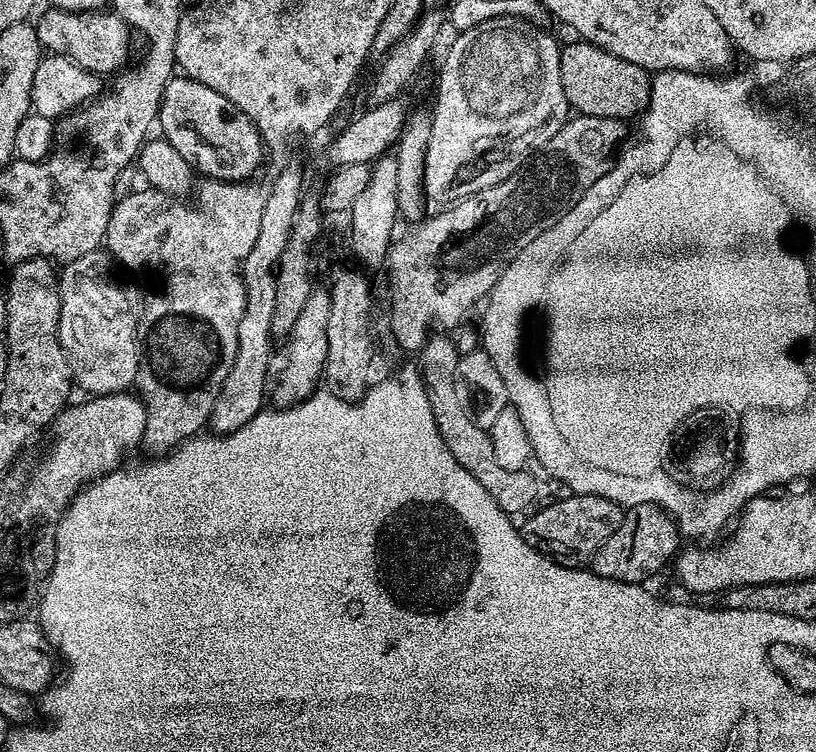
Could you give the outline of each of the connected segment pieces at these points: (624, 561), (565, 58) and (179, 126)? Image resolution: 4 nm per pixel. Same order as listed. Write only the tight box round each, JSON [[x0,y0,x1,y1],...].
[[590,504,682,584],[560,40,652,120],[158,74,266,182]]

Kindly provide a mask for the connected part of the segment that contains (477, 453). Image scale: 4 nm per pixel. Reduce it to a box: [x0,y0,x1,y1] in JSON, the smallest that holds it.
[418,341,528,514]

